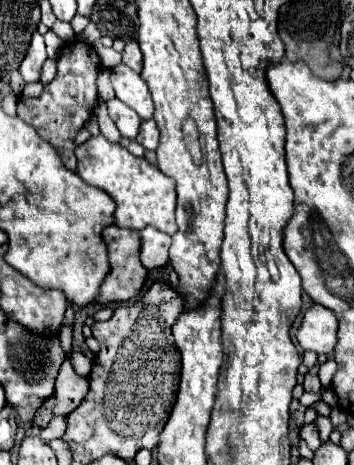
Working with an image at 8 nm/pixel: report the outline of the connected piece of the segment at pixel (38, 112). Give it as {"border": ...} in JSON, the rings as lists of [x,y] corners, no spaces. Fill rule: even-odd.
{"border":[[[74,40],[66,44],[58,56],[58,74],[56,78],[44,86],[44,92],[40,98],[24,98],[18,100],[18,116],[36,128],[36,132],[48,140],[58,156],[62,158],[64,166],[68,170],[76,170],[76,156],[74,156],[74,138],[78,130],[84,128],[84,124],[90,120],[94,104],[98,102],[98,90],[96,90],[96,78],[100,72],[100,58],[94,52],[94,48],[84,40]]]}

